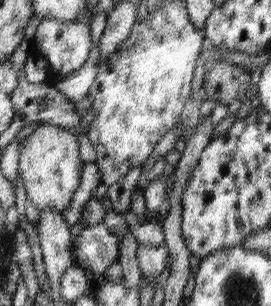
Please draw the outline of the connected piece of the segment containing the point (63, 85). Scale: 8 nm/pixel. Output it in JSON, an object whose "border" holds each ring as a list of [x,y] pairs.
{"border":[[[96,41],[92,44],[92,53],[88,61],[75,73],[68,74],[68,77],[64,77],[62,81],[58,81],[54,85],[56,90],[62,92],[64,96],[68,96],[68,101],[74,105],[87,97],[88,90],[96,79],[99,70],[98,59],[100,59],[100,48],[98,47],[100,47],[100,42]]]}

